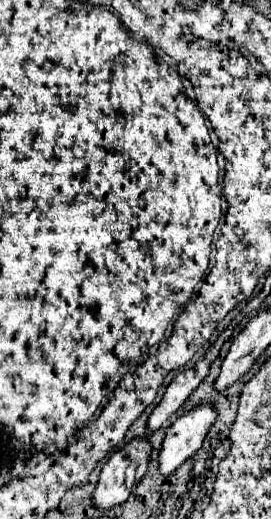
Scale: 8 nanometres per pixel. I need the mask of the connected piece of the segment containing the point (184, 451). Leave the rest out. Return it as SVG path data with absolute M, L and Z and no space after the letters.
M197 406L185 416L177 418L163 440L163 448L159 452L159 472L163 476L173 474L191 454L195 454L201 444L205 434L209 432L213 420L217 418L217 412L213 406Z

